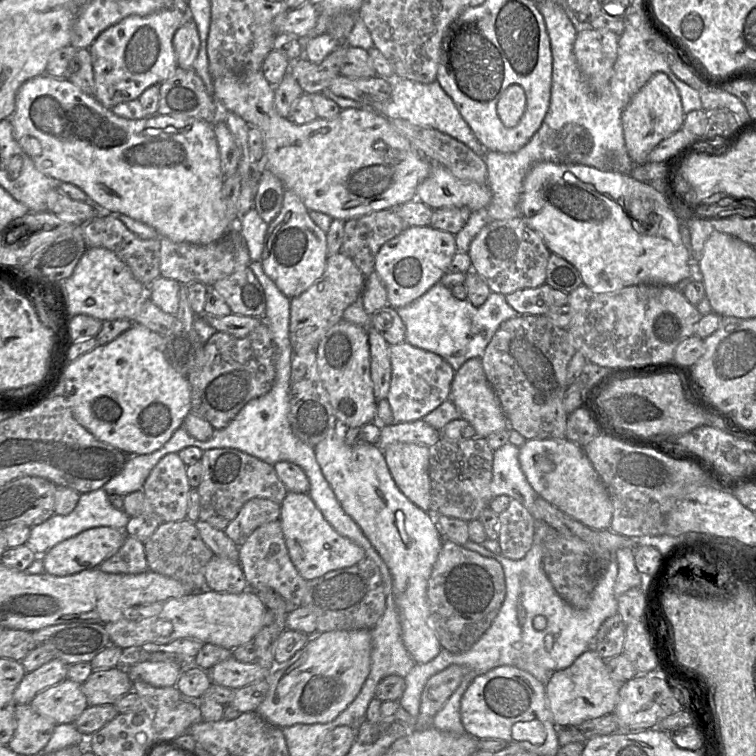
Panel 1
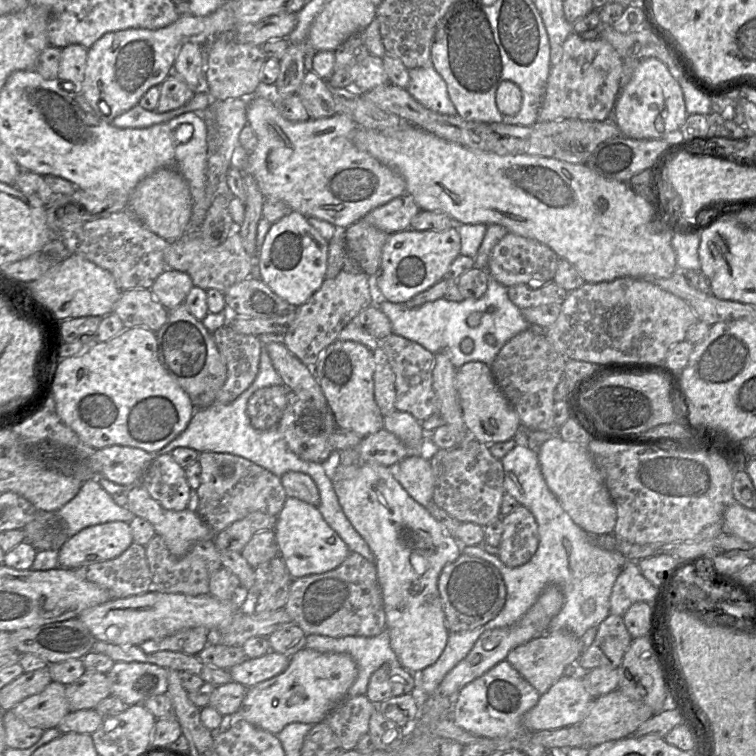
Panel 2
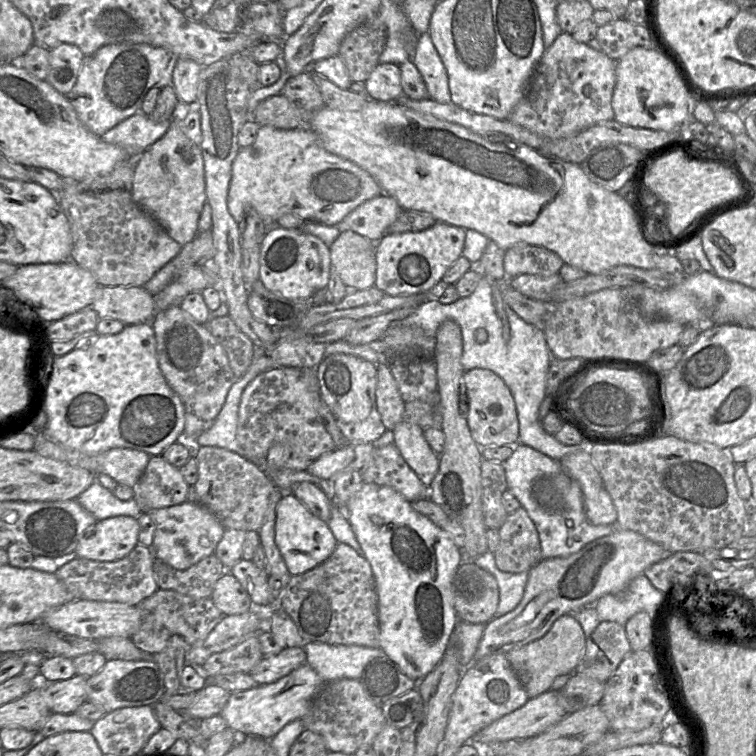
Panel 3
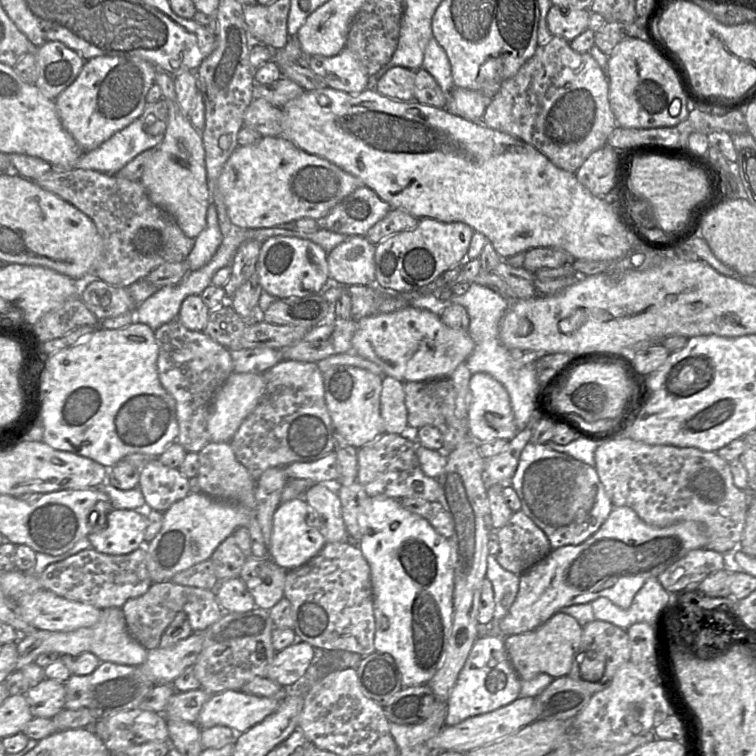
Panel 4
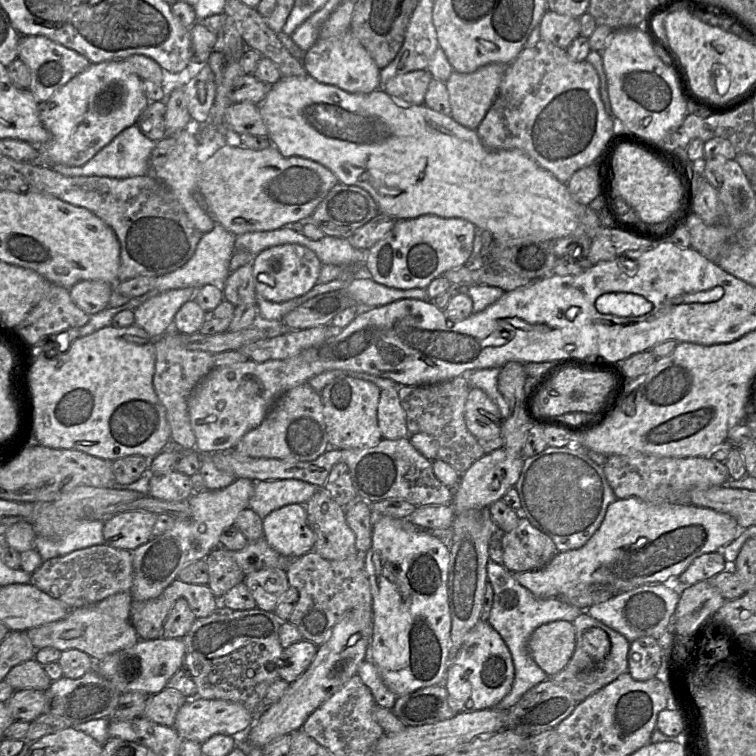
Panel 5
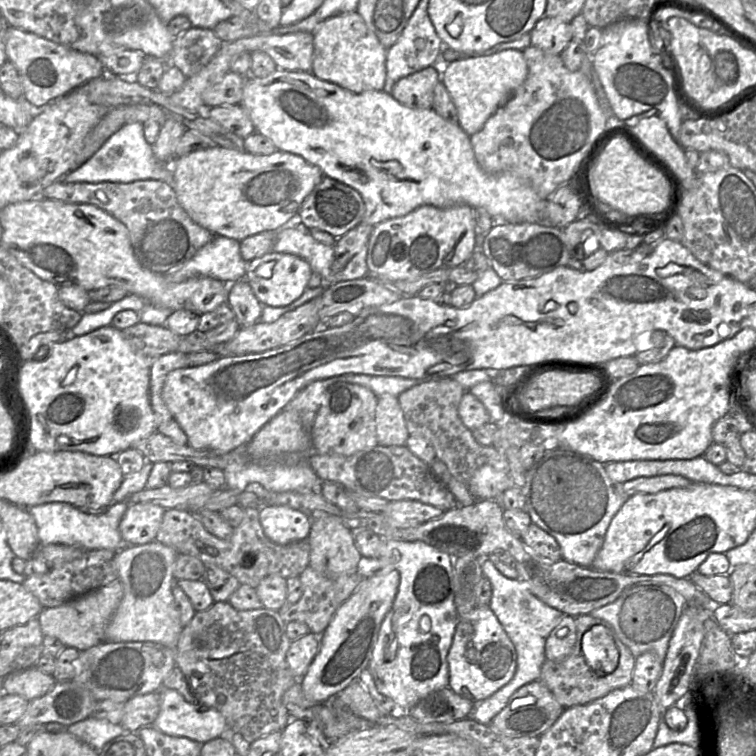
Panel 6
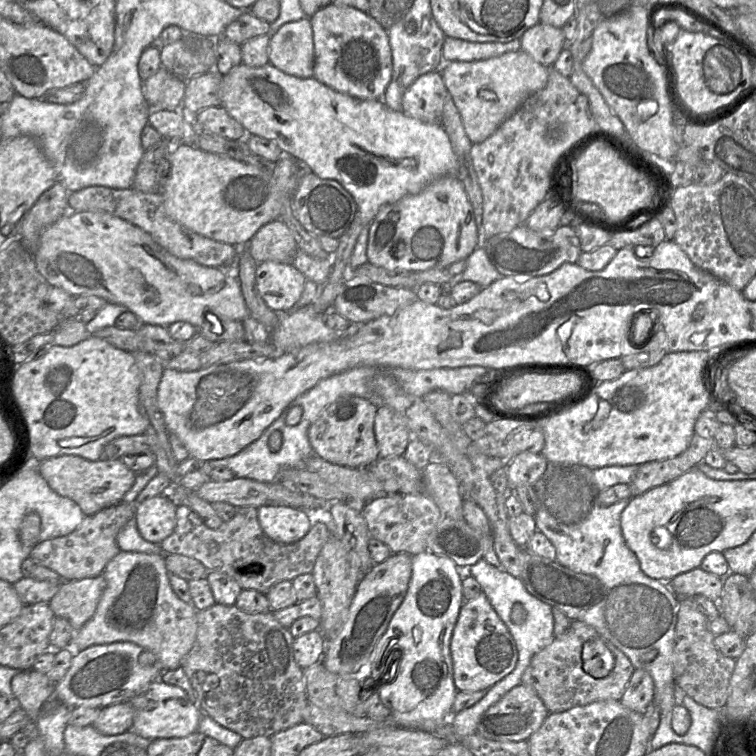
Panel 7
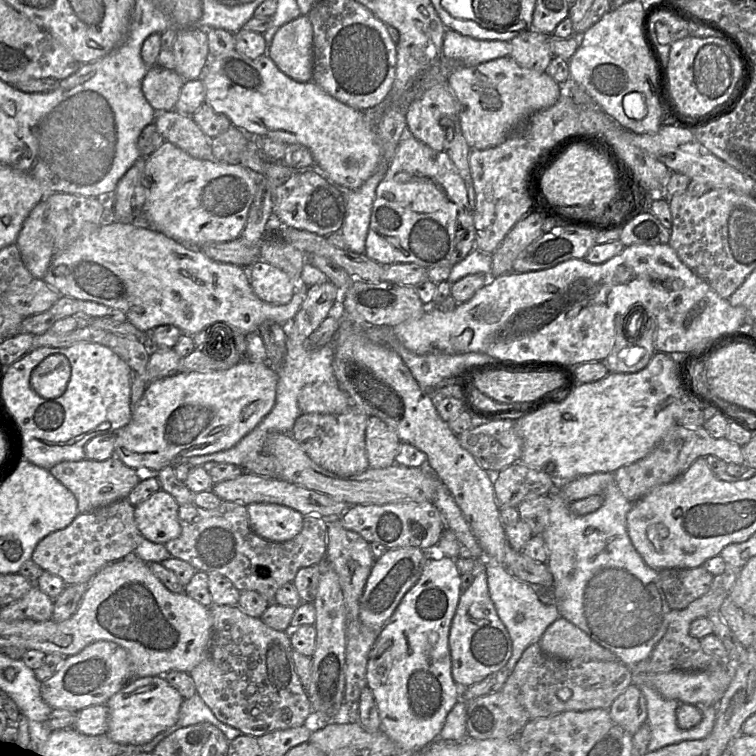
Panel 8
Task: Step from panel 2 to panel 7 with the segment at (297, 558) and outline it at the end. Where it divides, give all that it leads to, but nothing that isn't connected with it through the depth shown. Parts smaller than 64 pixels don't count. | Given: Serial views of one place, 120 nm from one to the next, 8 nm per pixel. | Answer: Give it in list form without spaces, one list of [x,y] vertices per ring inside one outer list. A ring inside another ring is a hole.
[[[261,506],[258,521],[265,535],[274,542],[292,544],[310,530],[313,519],[303,510],[291,506]]]

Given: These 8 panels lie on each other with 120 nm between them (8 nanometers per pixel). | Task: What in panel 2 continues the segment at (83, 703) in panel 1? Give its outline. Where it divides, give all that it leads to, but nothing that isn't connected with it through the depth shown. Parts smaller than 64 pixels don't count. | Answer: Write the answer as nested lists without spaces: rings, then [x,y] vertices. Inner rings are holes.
[[[52,681],[42,692],[24,699],[14,706],[11,711],[30,726],[39,727],[44,731],[57,728],[61,720],[71,712],[66,698],[66,686]]]

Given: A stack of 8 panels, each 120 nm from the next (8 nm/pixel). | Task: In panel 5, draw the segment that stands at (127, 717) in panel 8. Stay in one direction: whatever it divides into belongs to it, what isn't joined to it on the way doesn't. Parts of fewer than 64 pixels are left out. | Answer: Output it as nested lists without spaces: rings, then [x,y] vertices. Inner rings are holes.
[[[193,697],[177,712],[173,728],[181,738],[201,744],[216,734],[232,736],[253,723],[250,712],[238,702]]]

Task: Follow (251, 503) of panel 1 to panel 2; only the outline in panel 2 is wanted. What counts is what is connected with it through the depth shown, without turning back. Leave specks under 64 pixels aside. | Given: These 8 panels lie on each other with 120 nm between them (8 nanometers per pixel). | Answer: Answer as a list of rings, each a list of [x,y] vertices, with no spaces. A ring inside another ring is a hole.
[[[252,512],[241,520],[216,533],[214,544],[220,550],[241,552],[252,536],[262,530],[274,529],[277,516]]]

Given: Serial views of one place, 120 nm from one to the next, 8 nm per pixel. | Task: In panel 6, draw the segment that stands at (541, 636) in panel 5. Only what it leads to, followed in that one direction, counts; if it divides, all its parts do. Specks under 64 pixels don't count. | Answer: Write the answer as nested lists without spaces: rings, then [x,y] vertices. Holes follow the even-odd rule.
[[[565,615],[546,639],[546,659],[551,661],[559,661],[566,658],[572,652],[575,642],[575,617]]]

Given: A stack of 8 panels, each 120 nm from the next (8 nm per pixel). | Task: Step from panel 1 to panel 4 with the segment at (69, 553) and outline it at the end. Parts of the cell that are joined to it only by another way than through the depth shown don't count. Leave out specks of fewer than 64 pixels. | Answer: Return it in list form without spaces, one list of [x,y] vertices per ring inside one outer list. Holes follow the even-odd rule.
[[[113,509],[102,530],[87,536],[92,549],[108,555],[129,554],[144,546],[148,527],[145,510]]]

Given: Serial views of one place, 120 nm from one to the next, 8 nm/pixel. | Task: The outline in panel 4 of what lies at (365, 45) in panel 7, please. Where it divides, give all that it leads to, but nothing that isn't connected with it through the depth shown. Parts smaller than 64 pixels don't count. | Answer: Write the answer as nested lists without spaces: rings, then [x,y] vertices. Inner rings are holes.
[[[347,48],[331,57],[308,57],[308,64],[330,88],[349,94],[358,94],[367,88],[369,76],[356,56]]]

